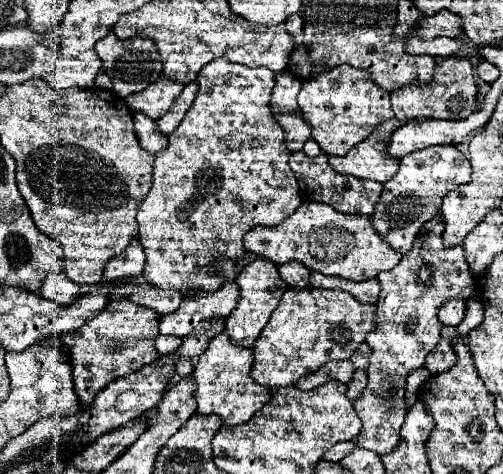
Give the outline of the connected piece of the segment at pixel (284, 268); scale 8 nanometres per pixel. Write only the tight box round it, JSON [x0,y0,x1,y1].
[278,261,310,287]

